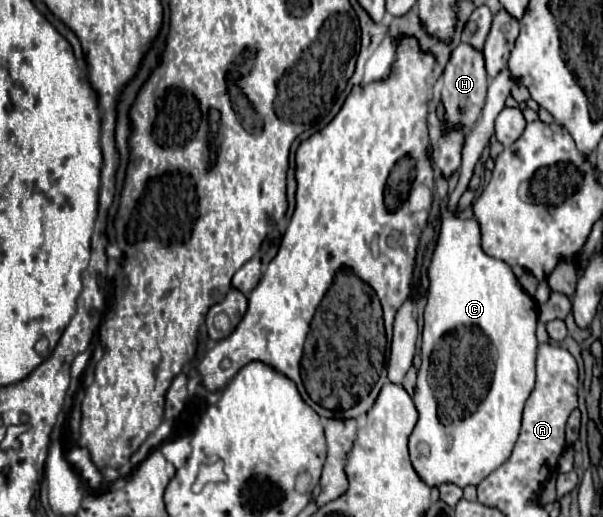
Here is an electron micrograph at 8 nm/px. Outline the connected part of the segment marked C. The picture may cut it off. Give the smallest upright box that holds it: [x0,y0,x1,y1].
[410,192,538,488]

